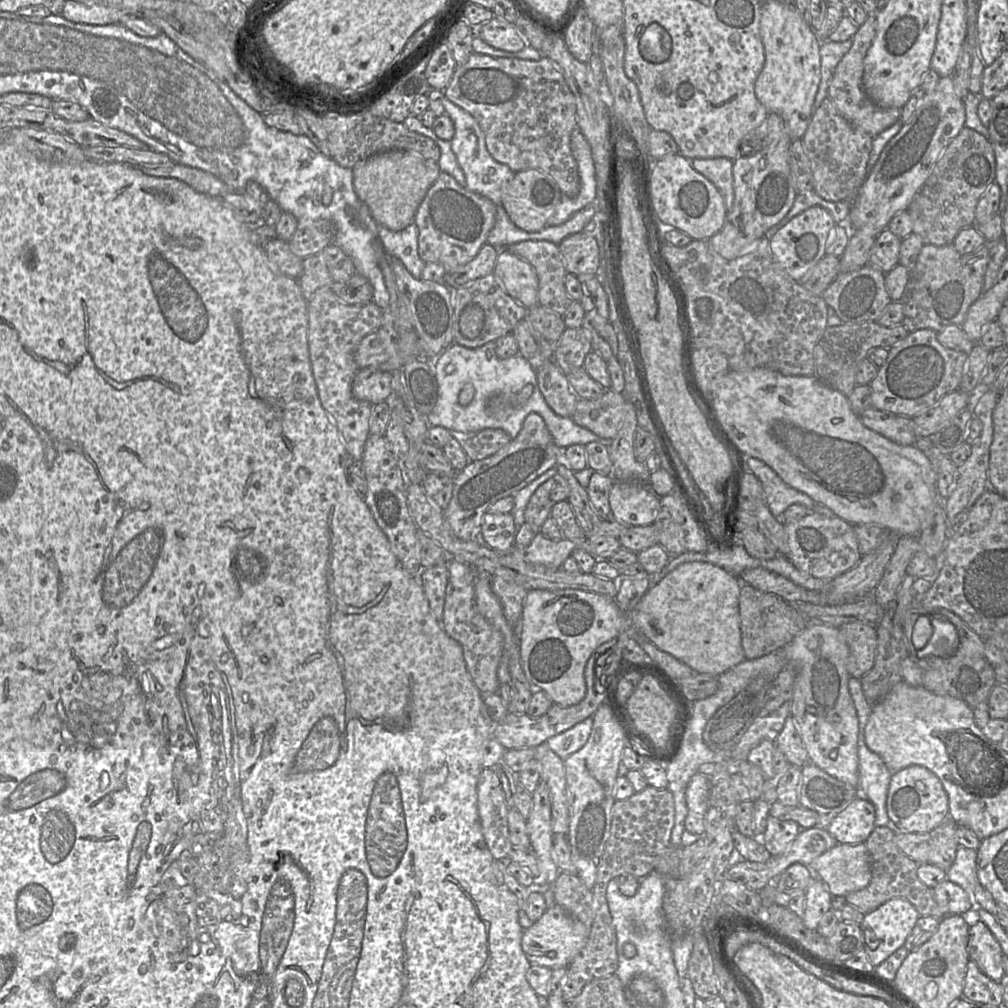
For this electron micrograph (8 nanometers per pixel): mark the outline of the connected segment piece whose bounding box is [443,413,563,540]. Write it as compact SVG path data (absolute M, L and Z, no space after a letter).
M537 413L529 414L524 420L518 436L494 455L483 460L471 461L453 478L453 493L444 517L453 533L462 540L480 530L484 514L496 501L514 496L544 472L561 461L563 449L557 447L544 419Z

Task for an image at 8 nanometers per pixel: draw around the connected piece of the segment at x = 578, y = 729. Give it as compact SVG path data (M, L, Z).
M589 717L572 728L550 737L546 743L563 760L581 749L587 742L593 727L593 718Z

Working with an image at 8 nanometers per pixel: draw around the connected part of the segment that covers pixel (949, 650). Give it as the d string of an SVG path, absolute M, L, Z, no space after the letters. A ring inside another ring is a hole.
M930 618L932 633L927 643L918 651L918 657L946 657L953 654L959 646L959 636L956 627L949 621L940 618Z

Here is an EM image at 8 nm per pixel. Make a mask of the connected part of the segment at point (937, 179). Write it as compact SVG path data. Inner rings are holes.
M963 127L946 147L908 208L913 221L913 233L920 236L924 244L951 244L962 229L975 226L977 203L988 187L995 183L995 177L993 143L975 130Z

